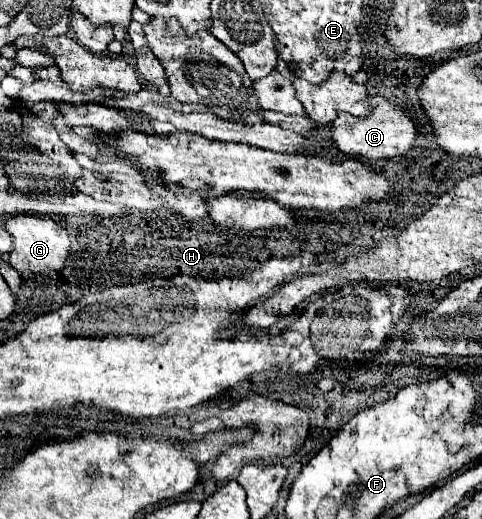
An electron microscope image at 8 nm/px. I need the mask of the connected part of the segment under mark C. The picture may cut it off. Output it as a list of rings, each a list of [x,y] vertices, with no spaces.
[[[380,99],[378,105],[374,105],[370,109],[368,115],[356,117],[350,113],[340,113],[332,123],[332,147],[342,151],[344,155],[356,157],[356,159],[366,159],[366,161],[378,161],[378,159],[392,159],[398,155],[408,153],[408,149],[412,147],[418,131],[412,123],[412,119],[408,119],[404,109],[396,109],[394,105],[390,105],[386,99]]]

